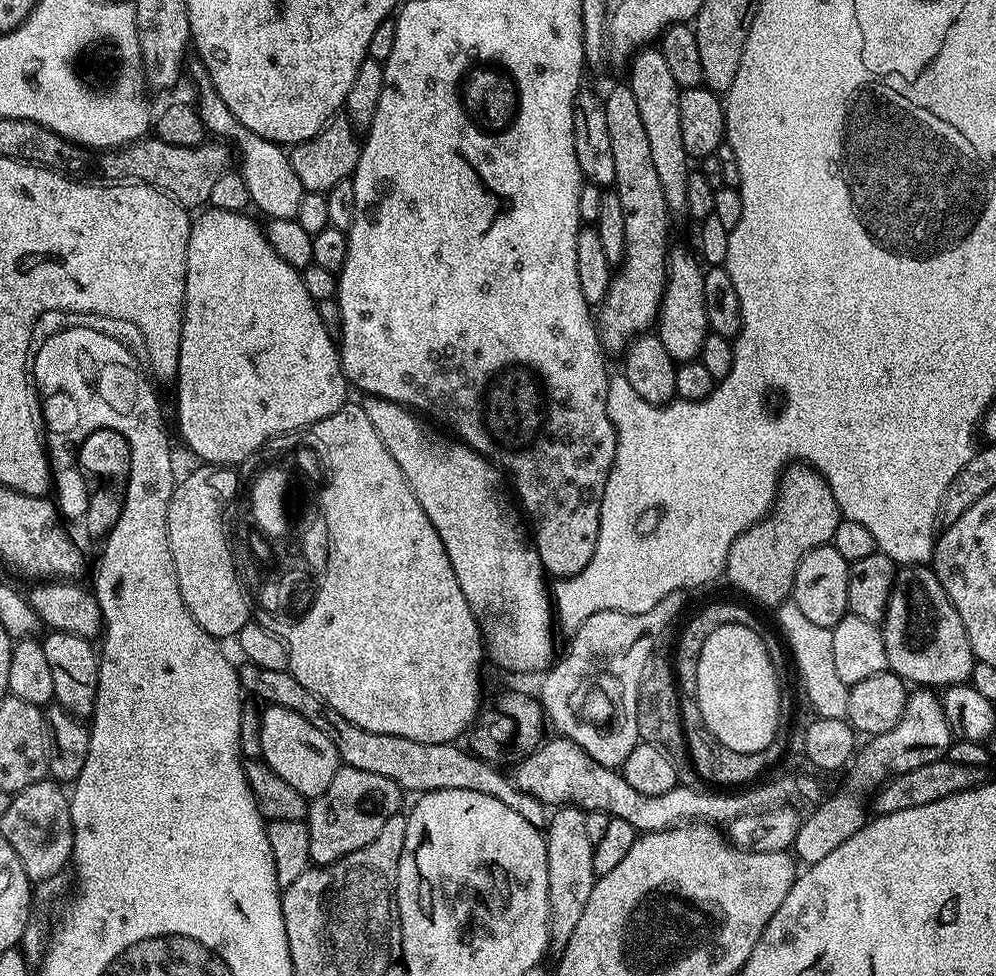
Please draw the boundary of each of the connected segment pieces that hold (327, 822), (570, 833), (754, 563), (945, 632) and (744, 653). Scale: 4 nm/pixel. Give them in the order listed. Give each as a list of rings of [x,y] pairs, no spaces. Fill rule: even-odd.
[[[341,766],[330,786],[326,786],[324,793],[311,801],[308,810],[306,823],[310,830],[312,864],[331,864],[339,856],[374,842],[374,838],[378,838],[378,830],[382,830],[388,819],[401,811],[400,803],[404,796],[405,789],[386,774]]]
[[[560,806],[553,811],[552,821],[546,829],[548,842],[548,928],[550,948],[556,954],[563,953],[570,942],[570,934],[574,934],[574,926],[578,926],[578,918],[582,918],[582,910],[586,910],[586,902],[590,898],[590,890],[594,883],[592,870],[592,849],[594,844],[586,834],[583,826],[585,813],[579,808]]]
[[[807,463],[793,464],[793,468],[785,470],[784,477],[779,477],[767,515],[734,538],[726,559],[726,580],[728,576],[738,591],[772,610],[779,609],[791,597],[794,578],[804,555],[829,543],[842,519],[832,487],[823,476]]]
[[[904,566],[898,572],[899,583],[892,589],[892,597],[888,610],[882,621],[882,631],[888,654],[888,667],[897,676],[918,686],[951,686],[963,684],[972,679],[974,657],[970,638],[966,634],[966,626],[962,626],[962,618],[958,618],[958,610],[950,602],[946,590],[938,582],[938,578],[928,566]]]
[[[746,624],[718,626],[718,630],[714,630],[710,638],[706,638],[706,646],[702,646],[696,671],[695,698],[702,714],[702,722],[708,727],[710,734],[714,734],[718,742],[722,742],[722,746],[739,752],[765,752],[781,731],[780,680],[776,677],[776,664],[756,630]]]

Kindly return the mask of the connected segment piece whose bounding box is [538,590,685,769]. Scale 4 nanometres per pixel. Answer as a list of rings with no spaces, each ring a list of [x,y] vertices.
[[[683,591],[670,592],[646,614],[595,612],[575,629],[564,660],[548,670],[540,684],[538,699],[557,733],[574,741],[594,762],[619,769],[640,735],[636,721],[638,686],[644,664],[657,651],[656,639],[684,608]]]

